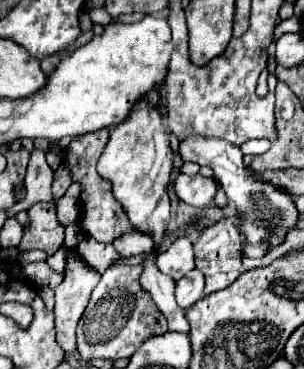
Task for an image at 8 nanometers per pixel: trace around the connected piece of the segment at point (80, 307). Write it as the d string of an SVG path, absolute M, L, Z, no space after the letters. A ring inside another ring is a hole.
M72 247L68 251L68 257L66 257L66 269L64 269L64 279L62 283L56 287L56 307L54 307L54 315L56 315L56 339L58 339L58 345L70 353L76 349L76 325L78 325L78 319L82 317L84 309L86 309L86 303L90 299L90 293L92 289L96 287L96 283L100 281L100 273L86 263L86 259L78 253L78 247Z

